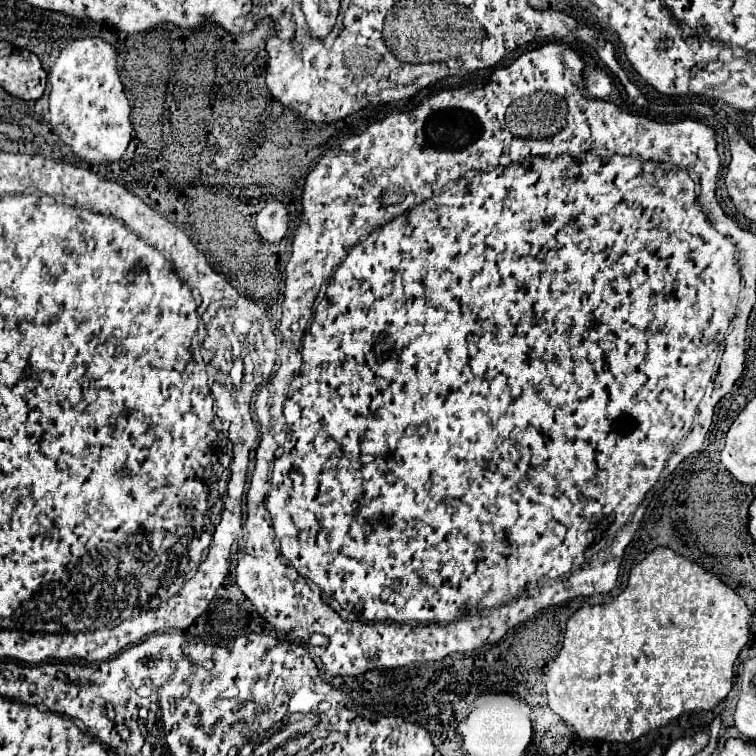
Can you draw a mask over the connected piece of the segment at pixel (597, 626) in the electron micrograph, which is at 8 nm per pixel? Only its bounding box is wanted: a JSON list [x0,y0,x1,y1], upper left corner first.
[547,548,751,742]

